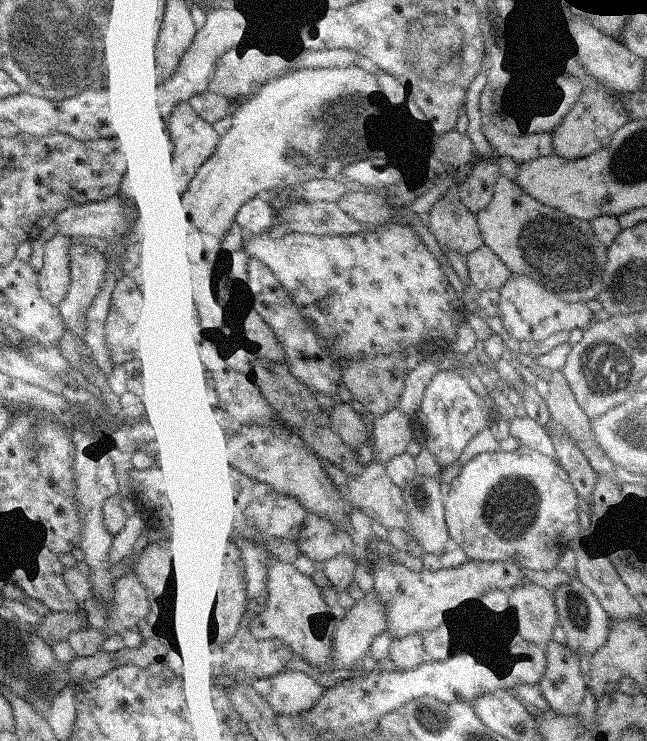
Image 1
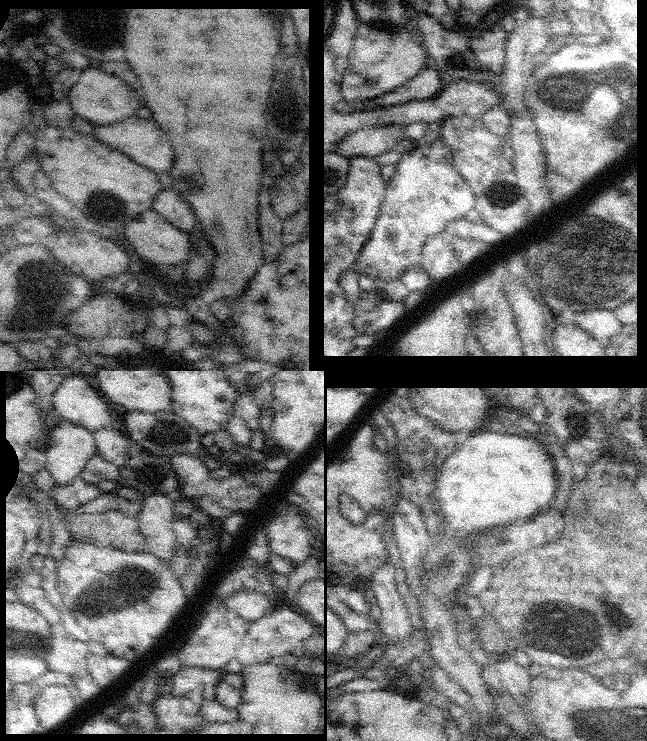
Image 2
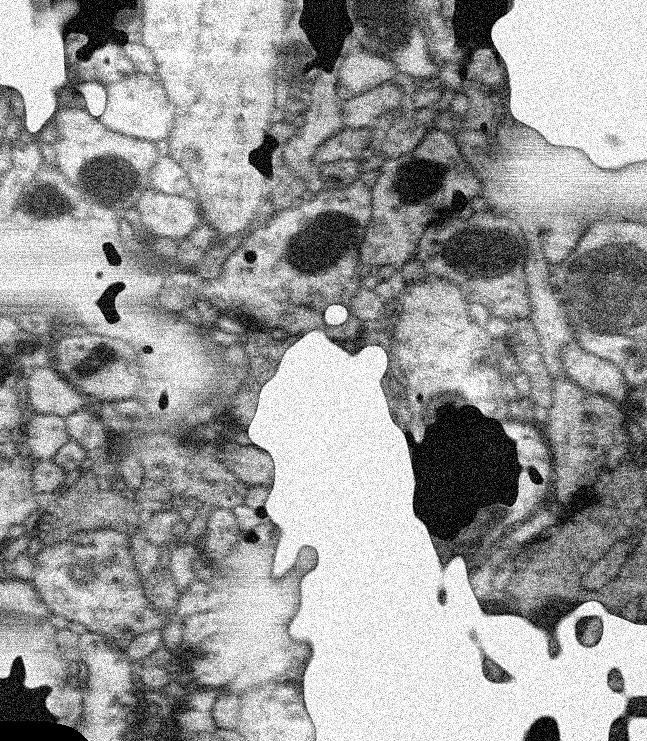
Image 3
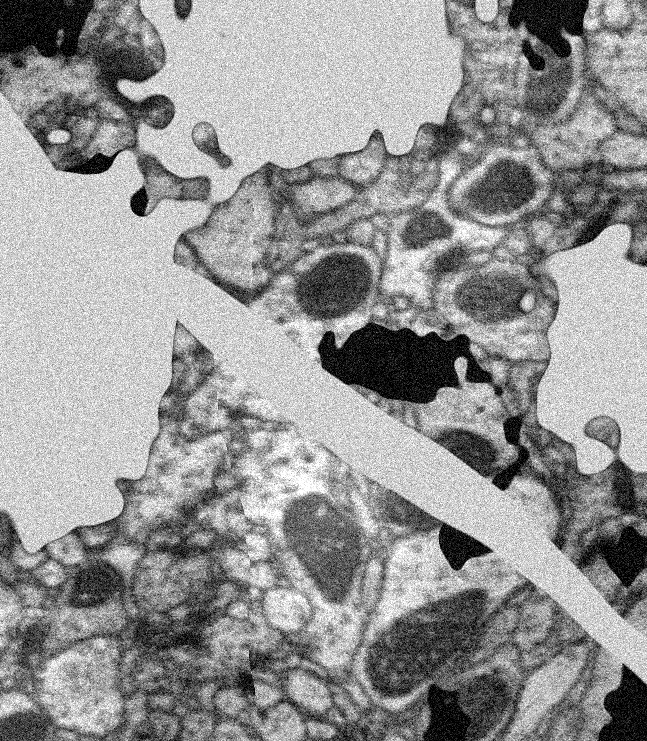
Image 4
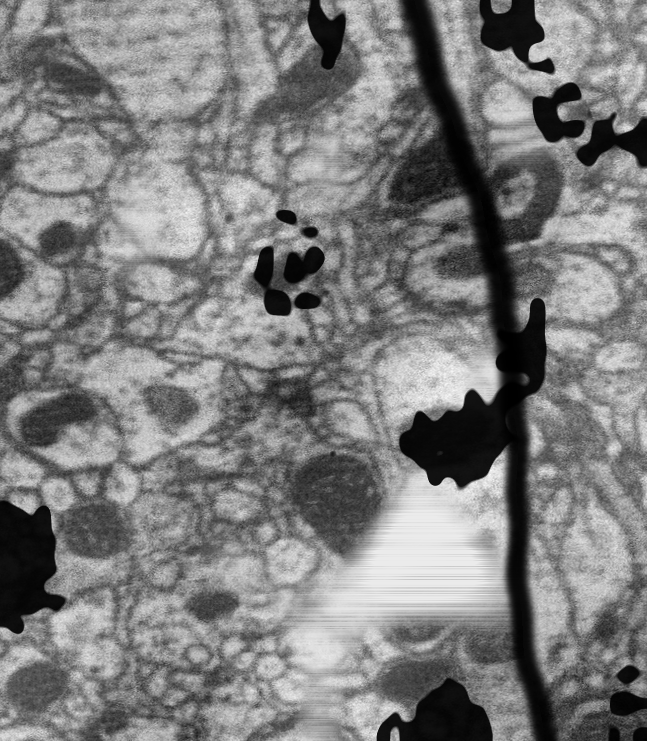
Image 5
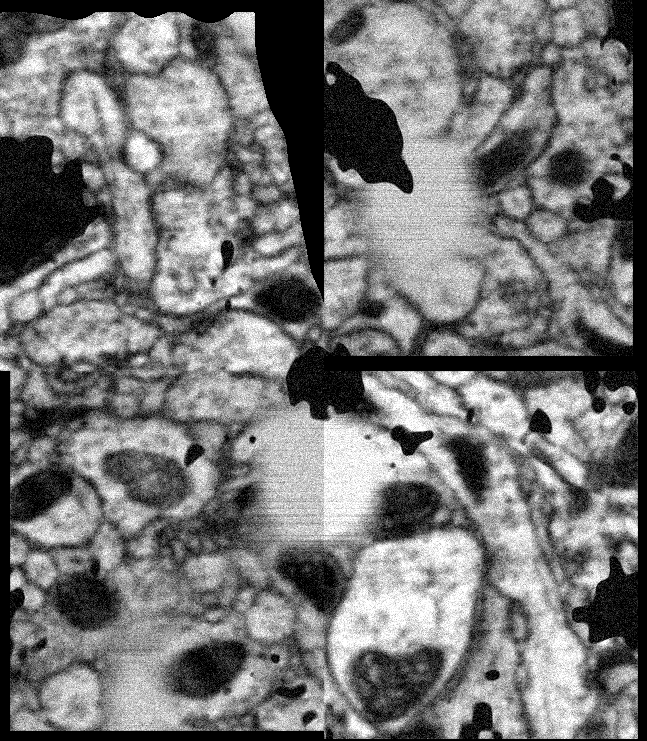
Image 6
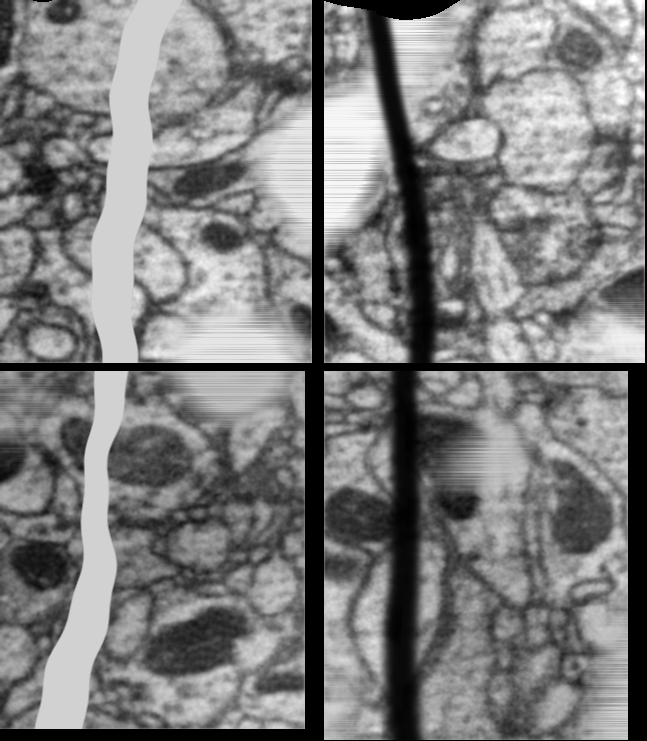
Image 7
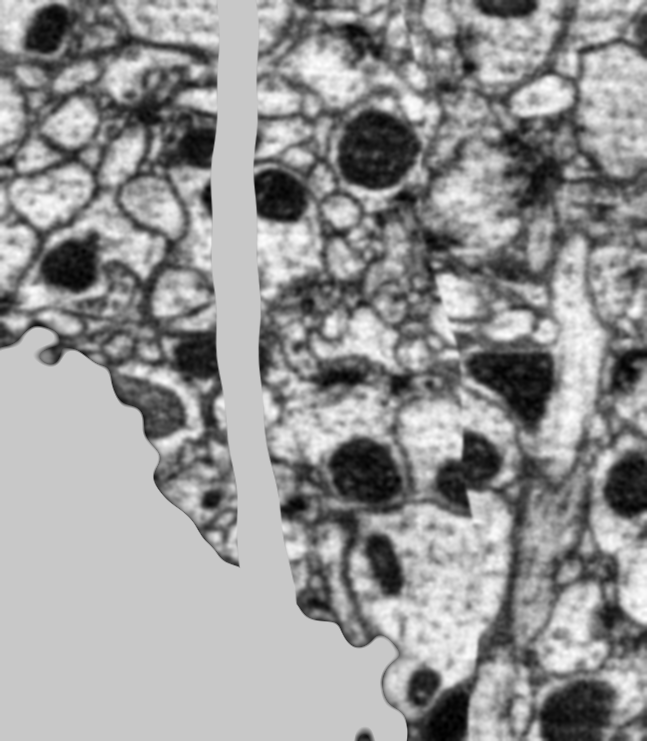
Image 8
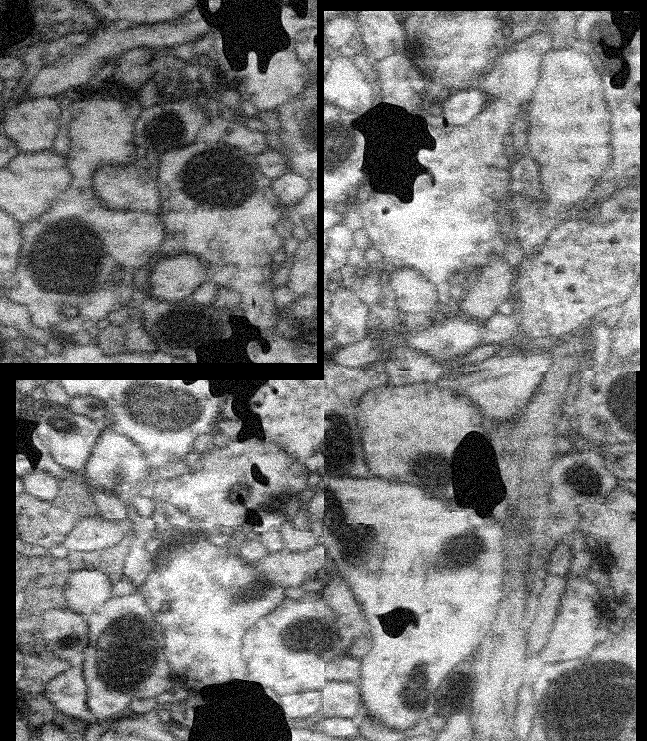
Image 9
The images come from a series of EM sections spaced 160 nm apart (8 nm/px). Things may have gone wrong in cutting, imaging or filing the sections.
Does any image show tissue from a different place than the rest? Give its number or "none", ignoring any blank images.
1

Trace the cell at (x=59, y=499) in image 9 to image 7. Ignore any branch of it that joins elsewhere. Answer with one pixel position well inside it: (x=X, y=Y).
(x=32, y=579)

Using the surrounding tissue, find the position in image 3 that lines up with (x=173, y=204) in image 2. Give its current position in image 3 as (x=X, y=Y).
(x=173, y=174)

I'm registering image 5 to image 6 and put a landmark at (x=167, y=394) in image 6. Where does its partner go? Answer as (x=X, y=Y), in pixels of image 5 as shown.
(x=184, y=324)

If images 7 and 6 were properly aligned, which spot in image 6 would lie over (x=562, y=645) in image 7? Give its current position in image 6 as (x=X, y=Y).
(x=581, y=642)

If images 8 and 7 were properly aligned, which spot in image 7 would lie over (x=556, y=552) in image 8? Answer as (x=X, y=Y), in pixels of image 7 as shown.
(x=495, y=601)

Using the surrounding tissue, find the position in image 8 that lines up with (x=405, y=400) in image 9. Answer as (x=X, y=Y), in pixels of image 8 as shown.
(x=449, y=427)

